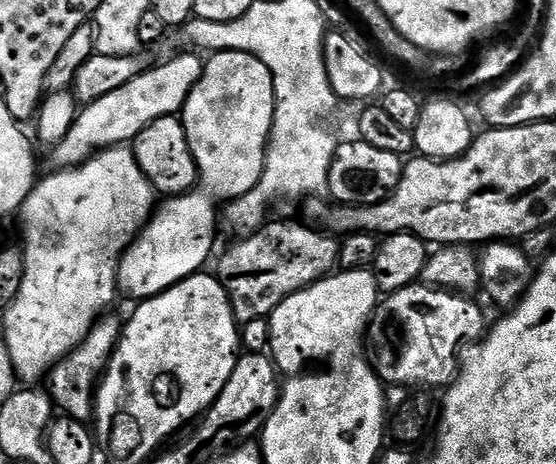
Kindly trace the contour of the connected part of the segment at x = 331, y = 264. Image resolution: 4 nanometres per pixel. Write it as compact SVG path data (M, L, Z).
M268 221L265 228L240 237L243 239L236 246L229 247L220 256L217 277L229 296L229 304L235 313L236 322L244 324L259 319L270 319L272 312L289 296L319 282L339 266L340 239L322 229L312 228L310 225L300 222Z

